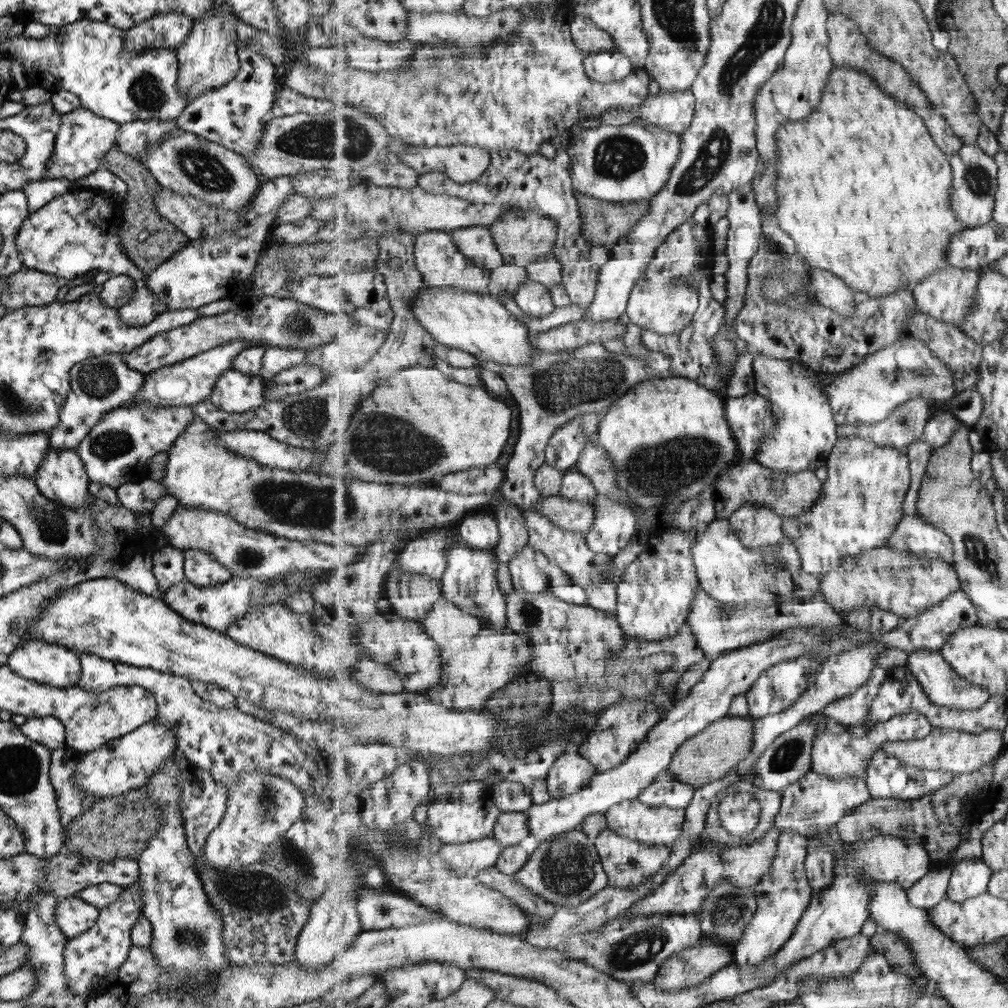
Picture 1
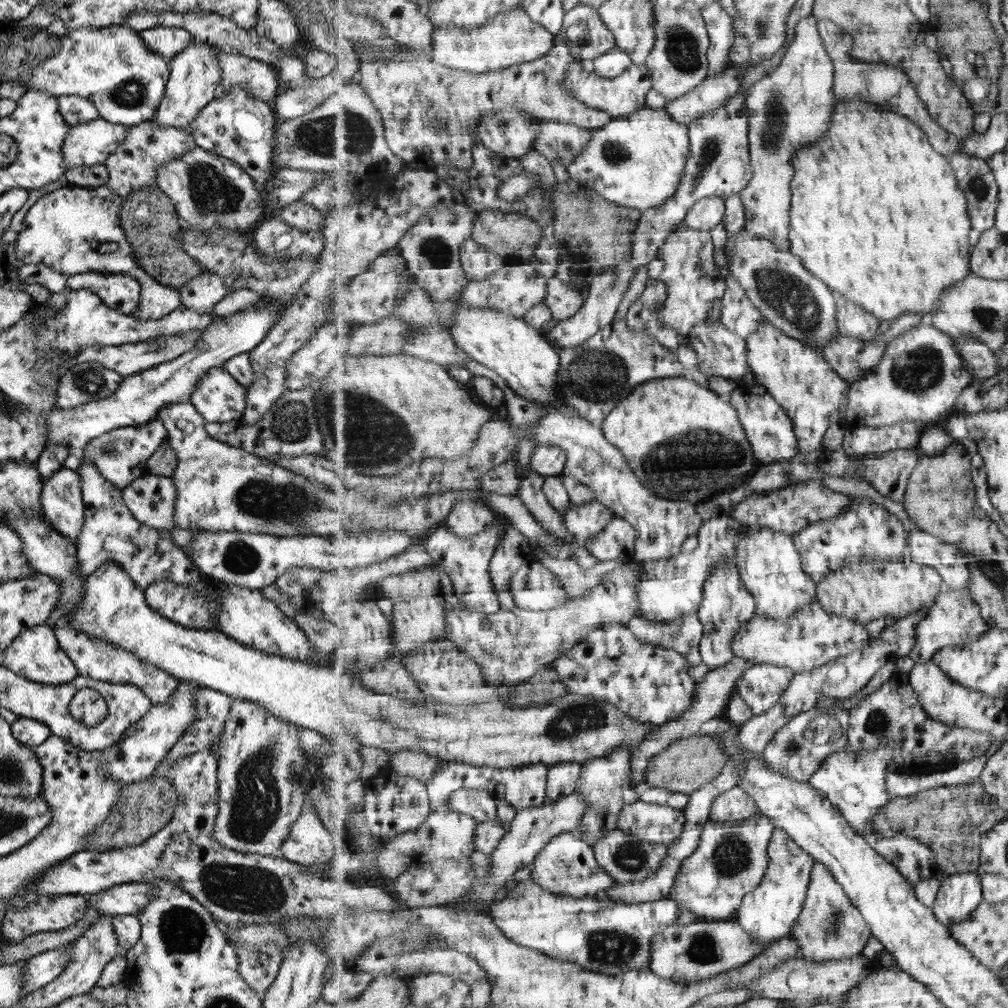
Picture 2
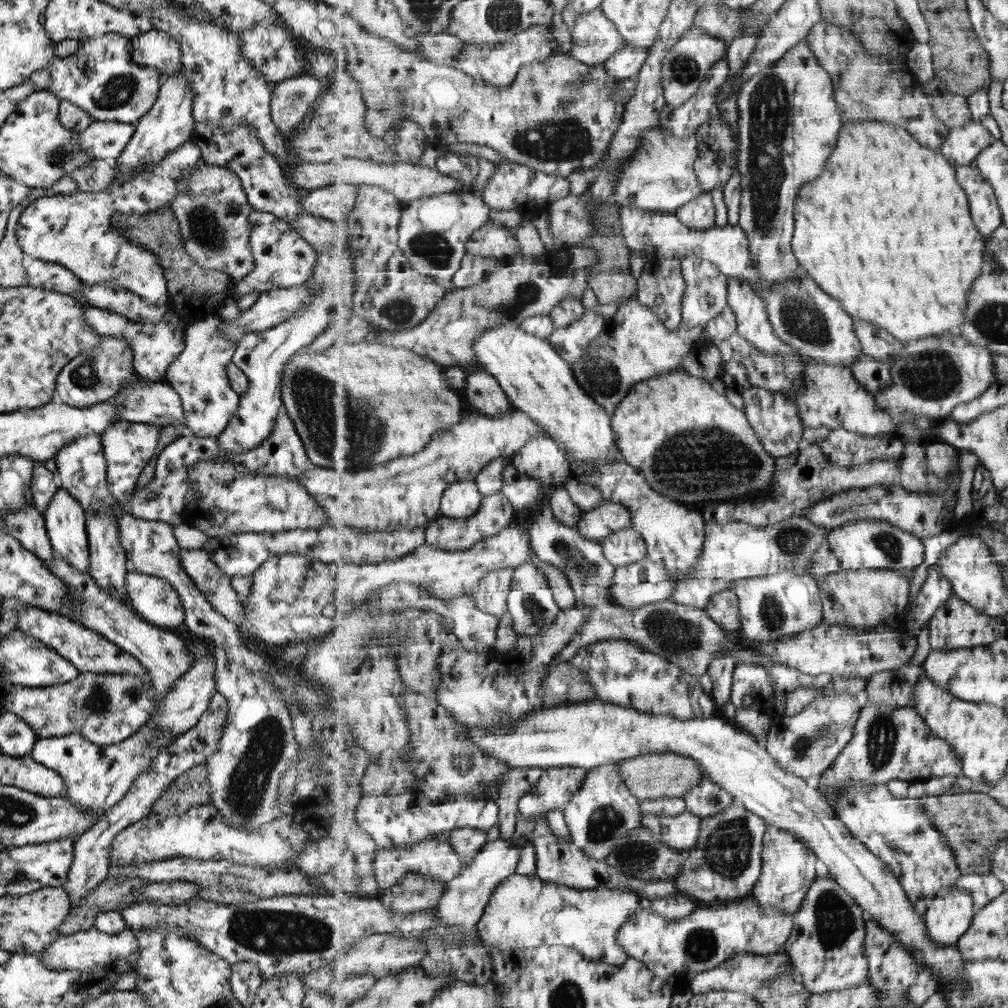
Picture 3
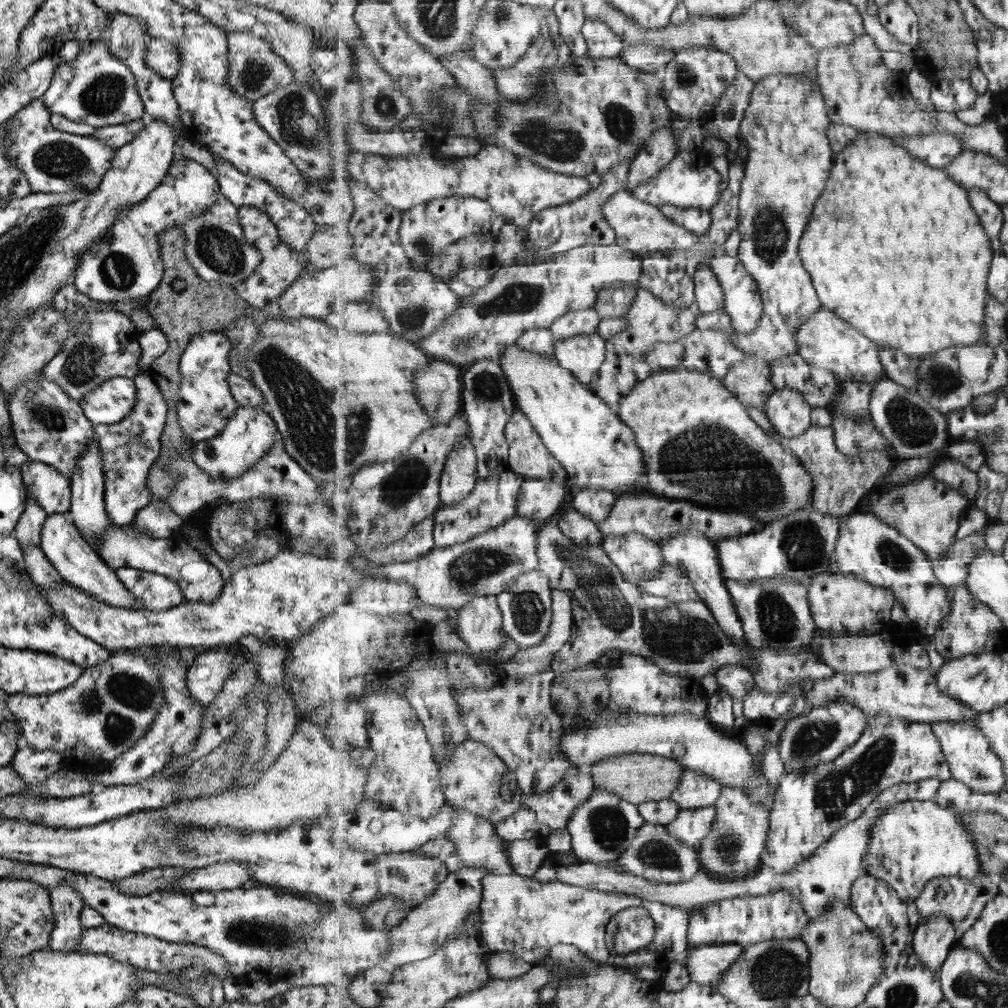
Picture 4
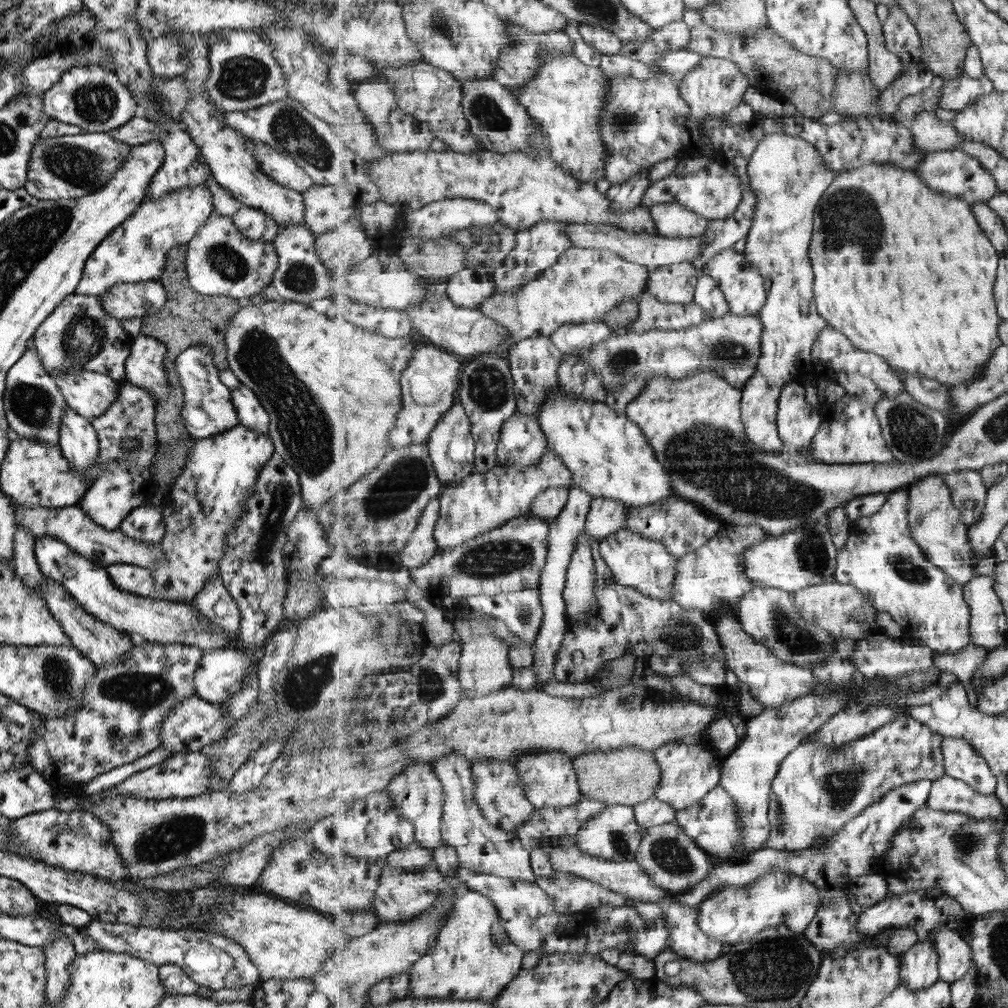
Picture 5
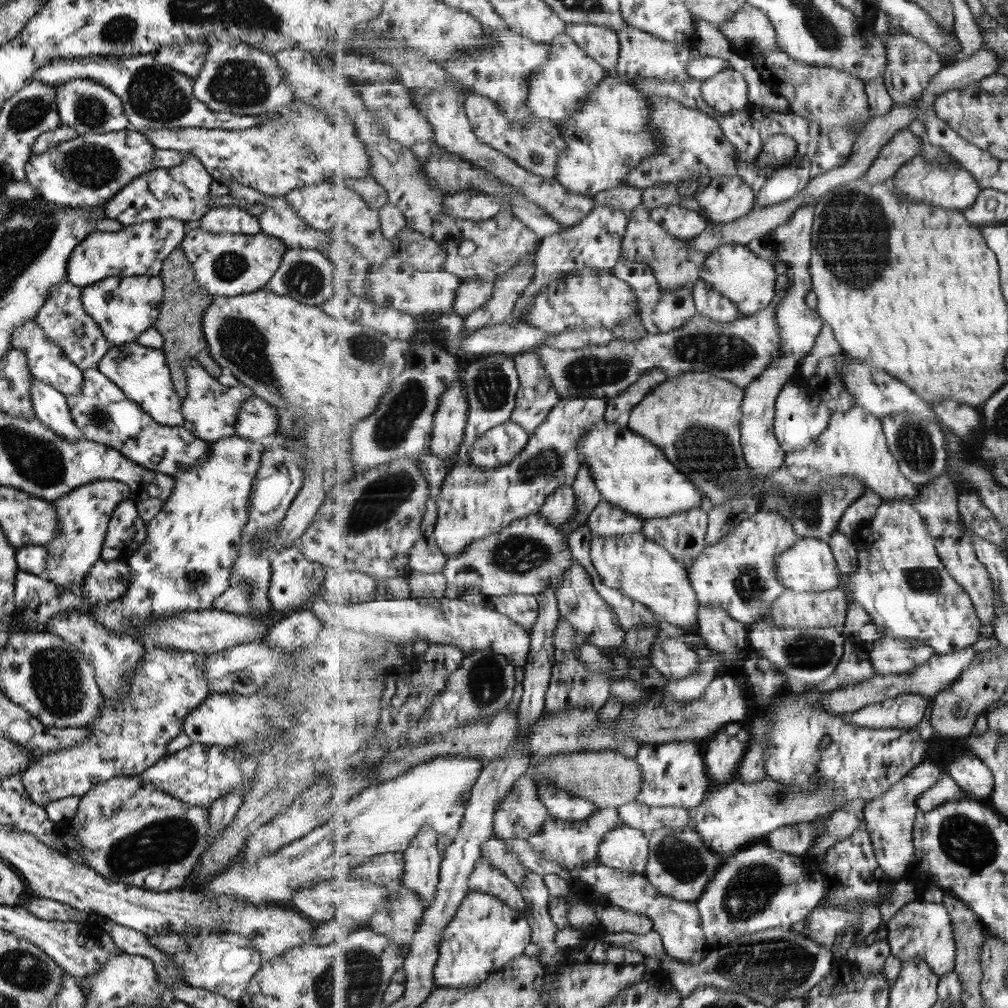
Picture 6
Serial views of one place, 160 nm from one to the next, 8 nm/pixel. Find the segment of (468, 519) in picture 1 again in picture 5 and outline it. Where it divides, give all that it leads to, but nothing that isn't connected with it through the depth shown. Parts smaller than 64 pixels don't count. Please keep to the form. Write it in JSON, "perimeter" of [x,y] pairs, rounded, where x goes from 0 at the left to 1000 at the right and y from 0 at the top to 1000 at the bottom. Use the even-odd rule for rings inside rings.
{"perimeter":[[[455,396],[452,397],[447,408],[443,409],[438,417],[436,417],[436,421],[428,429],[425,443],[435,474],[441,485],[445,484],[447,480],[455,480],[455,478],[459,480],[459,476],[463,475],[463,472],[472,468],[472,440],[468,432],[468,422]]]}

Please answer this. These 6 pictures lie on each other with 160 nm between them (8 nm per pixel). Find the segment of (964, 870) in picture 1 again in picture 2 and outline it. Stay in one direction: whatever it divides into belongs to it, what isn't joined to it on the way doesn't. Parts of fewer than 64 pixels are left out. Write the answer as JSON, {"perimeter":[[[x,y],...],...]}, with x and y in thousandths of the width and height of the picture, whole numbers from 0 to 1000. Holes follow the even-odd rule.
{"perimeter":[[[957,865],[939,869],[935,874],[934,883],[928,895],[926,902],[931,912],[943,923],[946,917],[951,917],[960,911],[969,903],[976,893],[975,874],[973,865]]]}

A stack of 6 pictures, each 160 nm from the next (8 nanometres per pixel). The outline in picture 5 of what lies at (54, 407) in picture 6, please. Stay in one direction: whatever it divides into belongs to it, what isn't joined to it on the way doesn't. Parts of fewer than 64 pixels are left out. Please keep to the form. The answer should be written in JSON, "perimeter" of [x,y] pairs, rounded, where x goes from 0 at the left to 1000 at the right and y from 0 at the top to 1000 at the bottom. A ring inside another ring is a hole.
{"perimeter":[[[67,404],[58,425],[58,443],[70,464],[86,472],[85,466],[94,458],[97,437],[89,419],[76,413]]]}

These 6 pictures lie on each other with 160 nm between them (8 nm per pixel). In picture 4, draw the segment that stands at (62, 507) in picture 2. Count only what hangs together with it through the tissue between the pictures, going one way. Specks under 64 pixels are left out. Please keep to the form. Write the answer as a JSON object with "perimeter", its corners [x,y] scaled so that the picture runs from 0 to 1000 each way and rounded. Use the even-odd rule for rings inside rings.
{"perimeter":[[[66,507],[54,508],[45,513],[37,541],[62,575],[70,581],[112,603],[135,603],[135,597],[131,594],[129,587],[118,577],[112,564],[96,552],[86,536],[80,532],[73,519],[68,516]]]}

